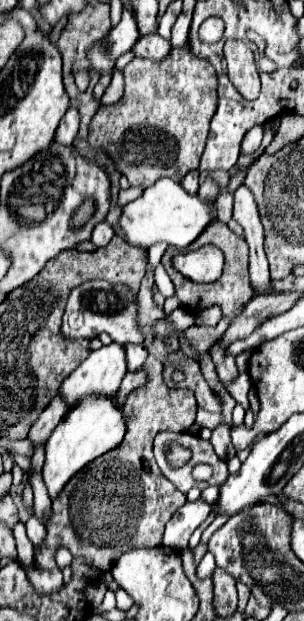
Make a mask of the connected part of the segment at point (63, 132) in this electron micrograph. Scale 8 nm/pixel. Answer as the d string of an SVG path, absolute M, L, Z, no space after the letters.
M68 108L68 112L64 114L64 118L62 118L62 122L60 122L58 130L56 130L54 140L56 140L58 144L68 144L68 146L72 146L72 140L74 140L76 132L78 132L78 120L80 120L78 110L76 110L76 108Z

